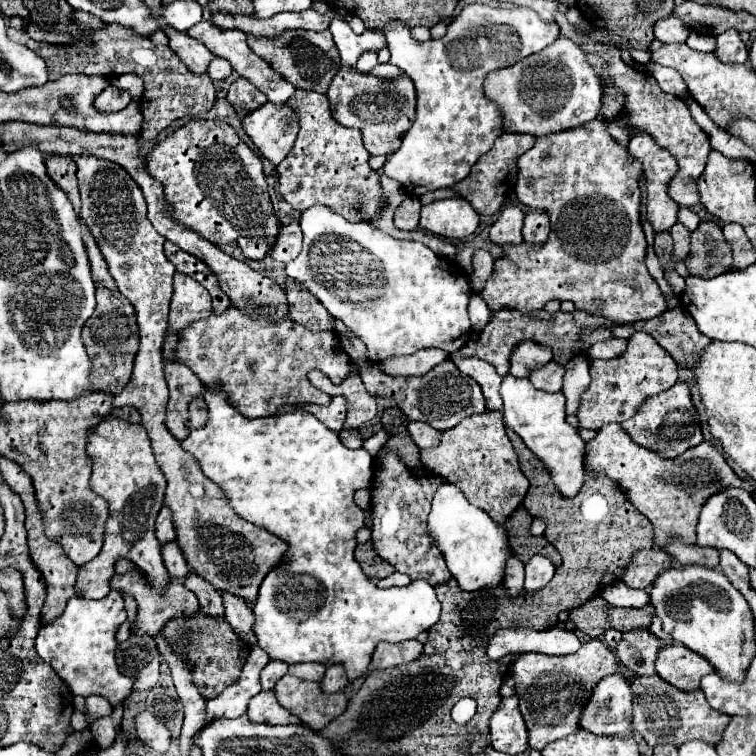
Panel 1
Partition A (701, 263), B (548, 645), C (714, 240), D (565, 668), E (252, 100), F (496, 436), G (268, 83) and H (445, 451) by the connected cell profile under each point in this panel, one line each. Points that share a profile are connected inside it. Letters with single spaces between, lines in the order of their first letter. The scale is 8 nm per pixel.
A C
B
D
E
F H
G

